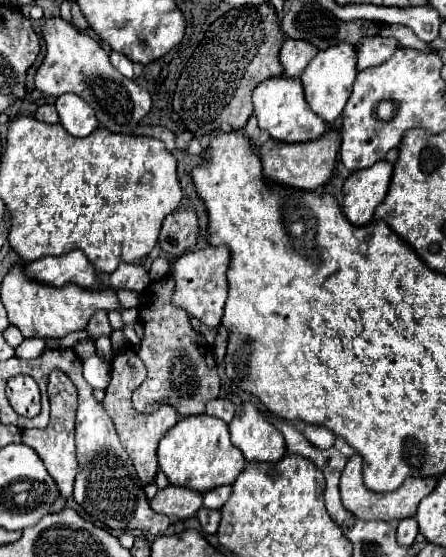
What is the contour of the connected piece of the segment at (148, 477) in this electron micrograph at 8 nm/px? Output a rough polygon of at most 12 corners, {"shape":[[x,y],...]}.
{"shape":[[127,347],[111,361],[103,407],[141,483],[157,473],[157,443],[177,421],[171,405],[137,413],[147,369]]}

